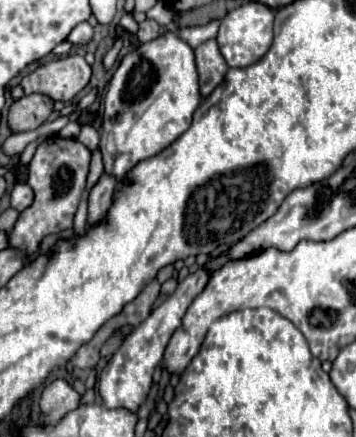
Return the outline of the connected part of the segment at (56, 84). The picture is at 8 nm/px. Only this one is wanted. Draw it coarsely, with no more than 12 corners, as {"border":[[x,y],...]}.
{"border":[[82,55],[38,65],[22,79],[26,95],[70,103],[90,81]]}

